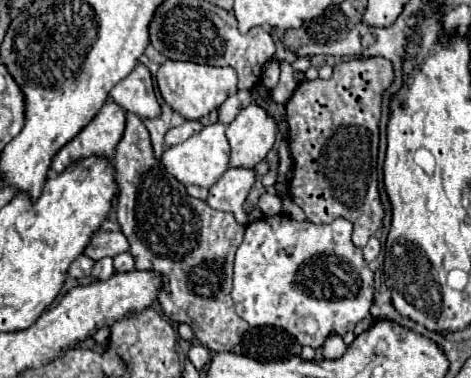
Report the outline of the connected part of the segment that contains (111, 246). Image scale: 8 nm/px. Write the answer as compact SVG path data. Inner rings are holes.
M99 229L99 231L93 233L93 237L91 237L89 245L85 247L83 255L91 257L93 261L97 261L97 259L107 257L107 255L109 255L109 257L115 257L117 253L123 253L123 251L127 251L127 249L129 249L129 245L127 245L127 239L123 237L121 231L113 233L113 231L103 231L103 229Z

